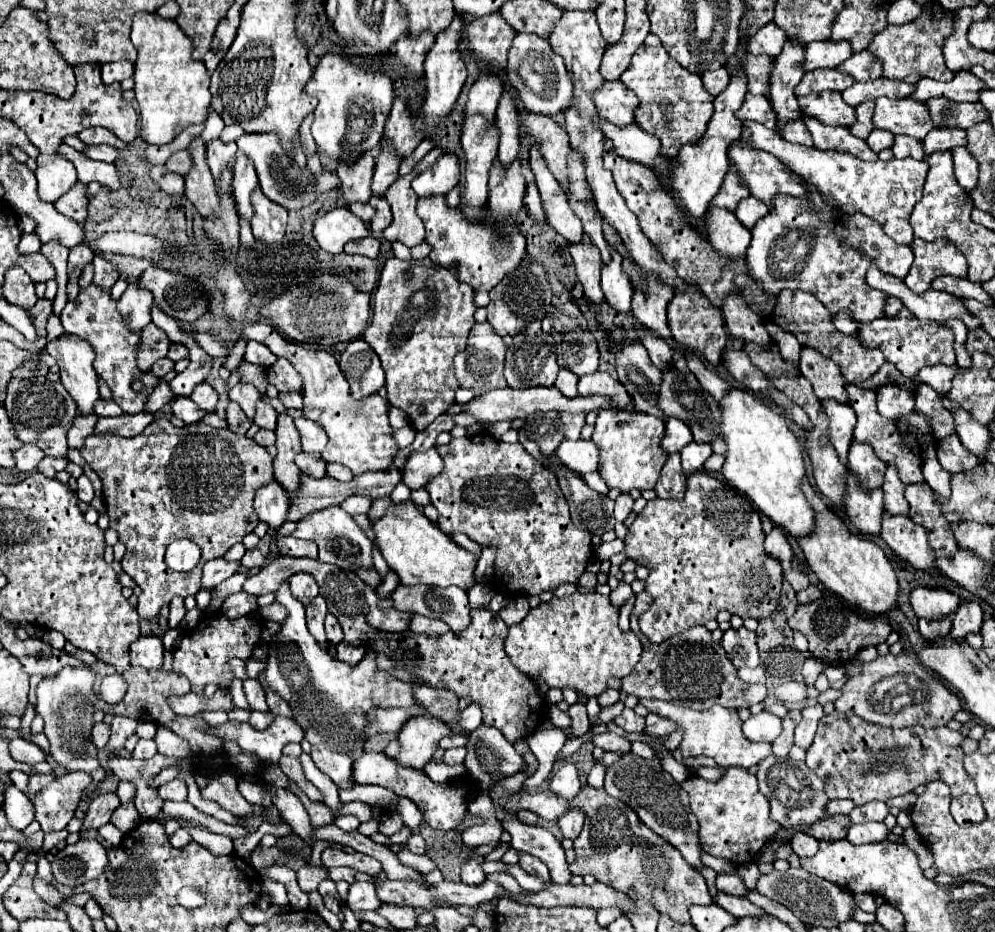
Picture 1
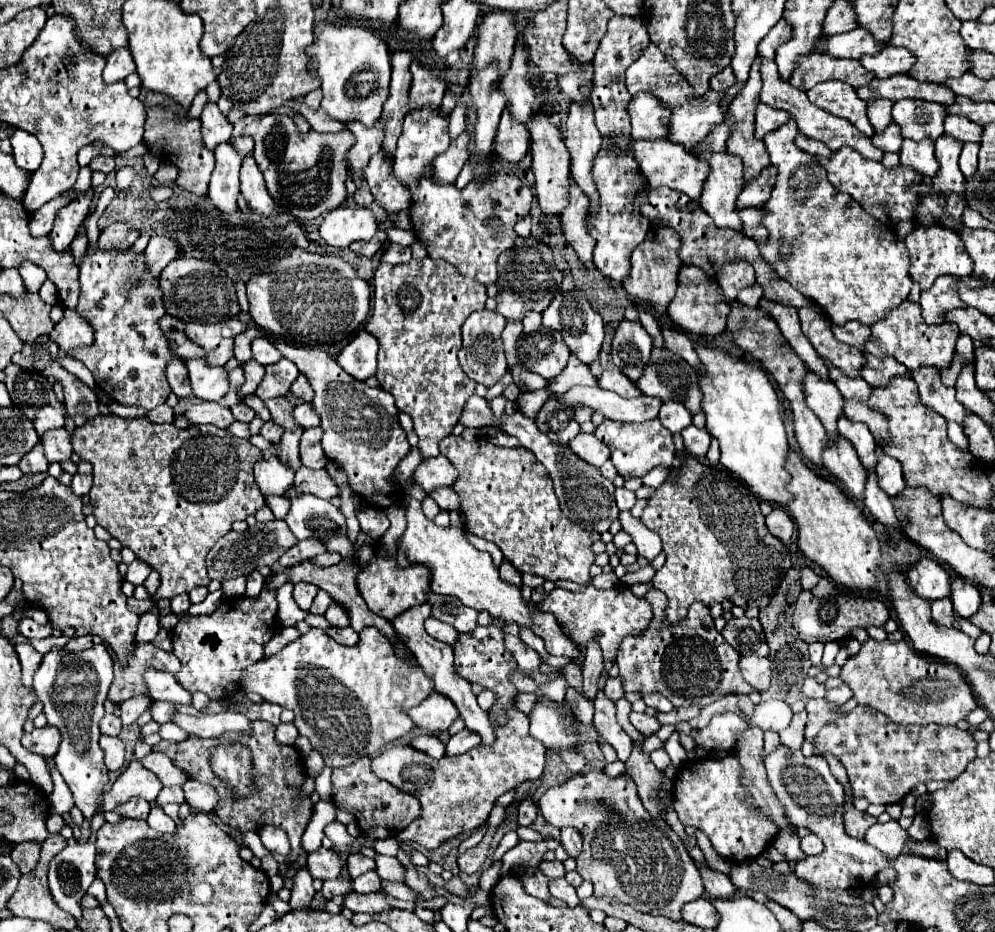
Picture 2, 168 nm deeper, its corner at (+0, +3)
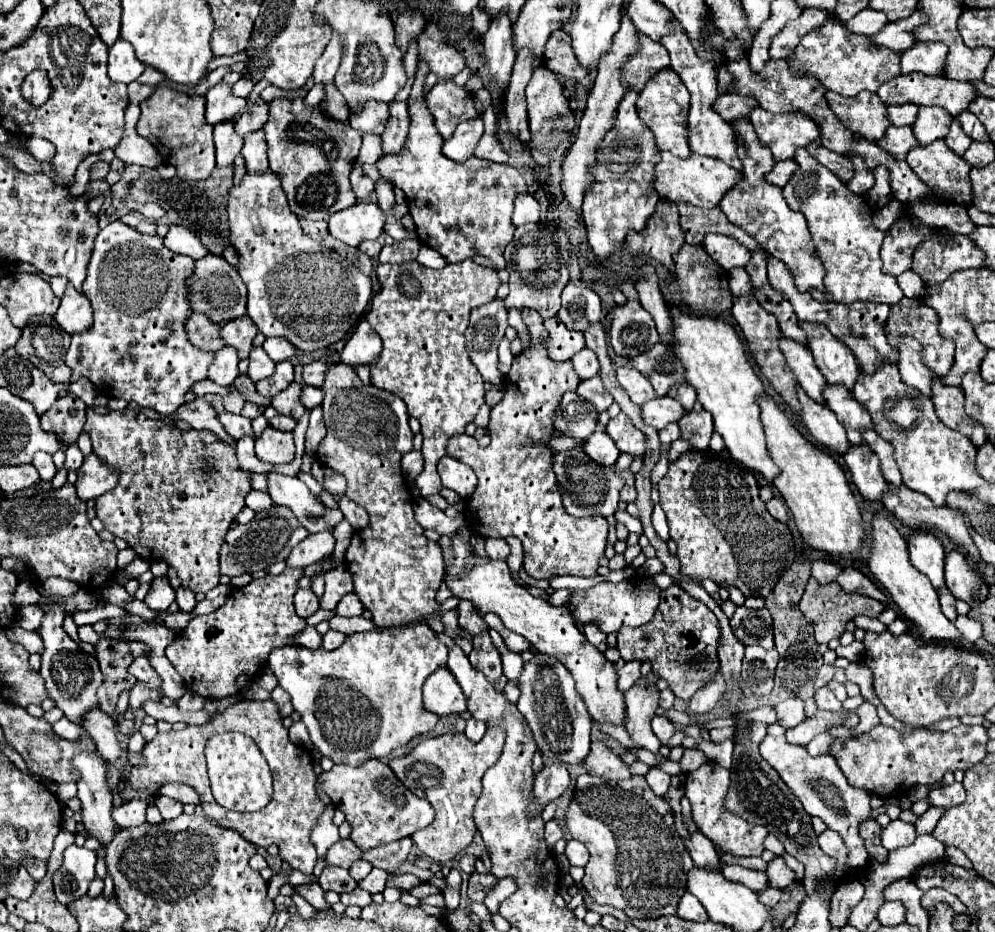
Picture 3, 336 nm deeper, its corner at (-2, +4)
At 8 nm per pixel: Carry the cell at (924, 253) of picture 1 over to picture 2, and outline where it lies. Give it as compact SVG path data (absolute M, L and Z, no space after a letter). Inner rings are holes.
M928 226L928 228L914 228L908 236L906 236L906 248L910 252L912 264L910 264L910 276L914 282L920 284L922 290L928 290L934 280L938 276L950 274L950 276L970 276L974 262L972 258L966 254L964 244L960 240L960 236L954 230L948 228L940 228L940 226Z

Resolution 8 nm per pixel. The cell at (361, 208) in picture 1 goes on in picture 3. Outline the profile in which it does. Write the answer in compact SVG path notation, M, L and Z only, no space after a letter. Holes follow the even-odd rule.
M356 163L354 169L352 169L352 175L350 175L350 181L352 181L352 187L354 187L354 193L358 199L366 199L372 191L374 191L374 181L364 175L362 171L362 165Z

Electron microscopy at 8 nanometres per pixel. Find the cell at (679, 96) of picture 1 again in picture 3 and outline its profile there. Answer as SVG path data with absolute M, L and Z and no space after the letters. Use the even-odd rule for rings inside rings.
M728 93L720 95L714 103L714 111L722 115L724 121L732 121L734 117L744 117L750 113L750 109L756 109L758 101L754 97L742 97L738 93Z

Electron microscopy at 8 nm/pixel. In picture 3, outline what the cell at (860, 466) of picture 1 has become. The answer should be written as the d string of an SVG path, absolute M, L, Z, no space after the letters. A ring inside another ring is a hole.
M826 383L824 401L826 401L828 409L832 409L838 417L838 421L844 425L844 429L848 433L848 441L852 445L862 443L860 431L864 427L872 427L872 421L870 421L870 413L866 413L866 407L858 405L858 401L854 401L854 395L850 393L850 389L846 389L844 385Z

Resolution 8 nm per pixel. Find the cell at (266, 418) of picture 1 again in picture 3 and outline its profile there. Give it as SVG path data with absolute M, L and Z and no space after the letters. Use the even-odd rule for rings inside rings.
M238 375L236 381L234 381L234 385L236 385L238 393L240 393L246 401L252 401L252 403L258 403L258 405L264 405L264 407L270 405L270 401L268 401L266 397L262 397L262 395L256 393L256 387L254 387L254 383L250 381L248 375Z

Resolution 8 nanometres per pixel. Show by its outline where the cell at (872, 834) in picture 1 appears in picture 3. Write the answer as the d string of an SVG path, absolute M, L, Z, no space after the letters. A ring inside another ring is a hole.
M890 821L890 825L882 831L882 845L892 851L898 847L906 847L914 843L916 839L916 827L904 821Z

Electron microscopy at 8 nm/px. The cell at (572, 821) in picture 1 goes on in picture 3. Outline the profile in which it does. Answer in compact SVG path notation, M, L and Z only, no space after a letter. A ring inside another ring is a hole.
M568 841L566 845L566 857L570 861L570 865L578 865L578 867L584 867L588 863L588 849L584 847L584 843L580 841Z

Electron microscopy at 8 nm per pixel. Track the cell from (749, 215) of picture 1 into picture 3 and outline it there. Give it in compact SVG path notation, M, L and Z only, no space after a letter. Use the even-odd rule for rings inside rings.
M786 159L786 161L778 161L774 165L774 169L766 175L768 183L774 183L778 187L786 187L786 183L790 181L790 177L796 173L798 163L794 163L794 159Z

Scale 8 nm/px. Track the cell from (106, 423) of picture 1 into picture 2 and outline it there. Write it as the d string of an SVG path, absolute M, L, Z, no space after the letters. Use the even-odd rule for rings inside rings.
M160 404L152 410L148 410L146 418L152 420L152 422L172 422L174 420L174 410L168 404Z

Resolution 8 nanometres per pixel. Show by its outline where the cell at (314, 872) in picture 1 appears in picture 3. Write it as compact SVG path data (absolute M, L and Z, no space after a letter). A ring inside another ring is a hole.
M340 839L330 847L326 855L328 865L338 865L342 869L350 869L350 865L358 859L362 859L362 851L354 845L352 839Z

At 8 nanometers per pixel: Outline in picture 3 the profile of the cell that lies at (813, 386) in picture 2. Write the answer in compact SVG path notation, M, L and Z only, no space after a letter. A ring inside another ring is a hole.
M780 335L780 349L784 353L786 365L790 367L790 371L794 371L800 387L808 393L808 397L812 397L818 403L824 403L822 389L826 385L826 379L818 371L810 349L806 345L798 345L796 341L790 341L788 337L782 337L782 335Z

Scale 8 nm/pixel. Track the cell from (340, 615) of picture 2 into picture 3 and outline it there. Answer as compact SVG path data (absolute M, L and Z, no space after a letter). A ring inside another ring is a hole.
M348 593L340 599L338 607L336 607L336 613L342 615L342 617L354 617L354 615L362 615L364 613L364 605L362 601L358 601L358 595L356 593Z

